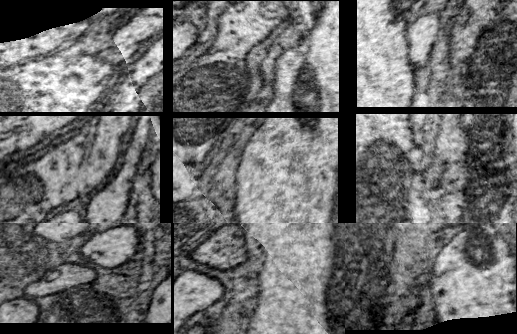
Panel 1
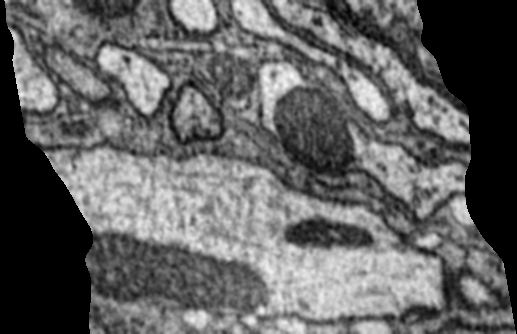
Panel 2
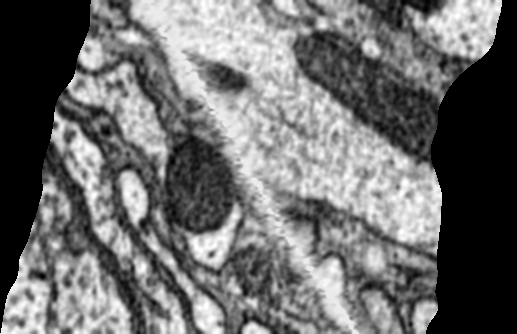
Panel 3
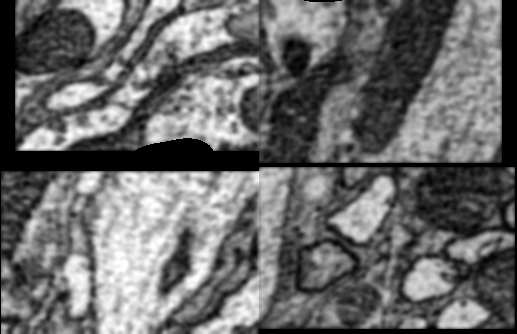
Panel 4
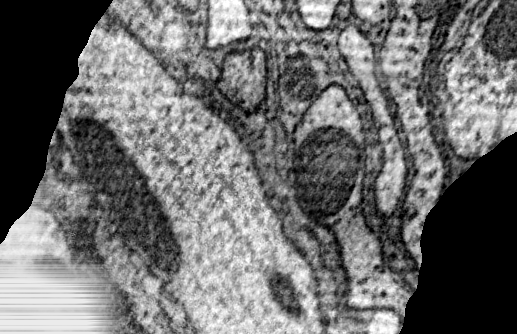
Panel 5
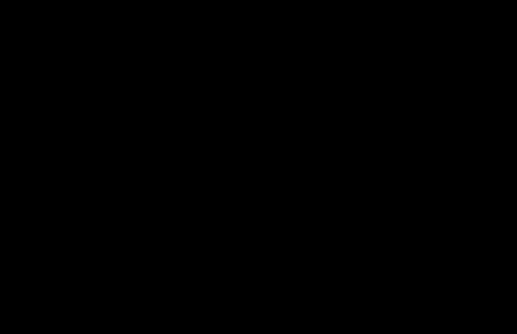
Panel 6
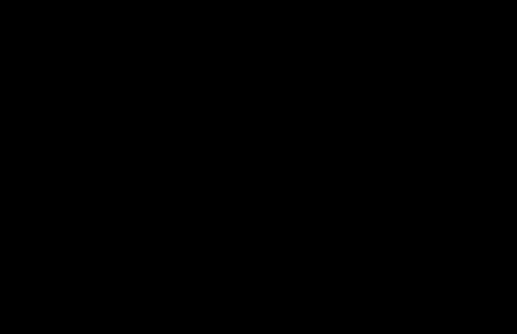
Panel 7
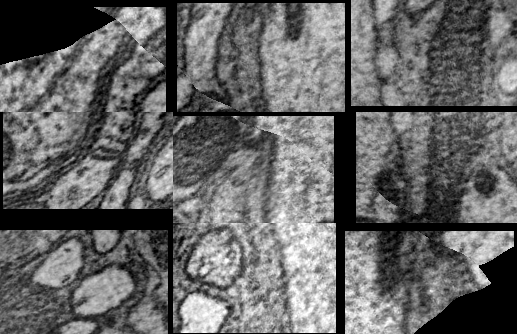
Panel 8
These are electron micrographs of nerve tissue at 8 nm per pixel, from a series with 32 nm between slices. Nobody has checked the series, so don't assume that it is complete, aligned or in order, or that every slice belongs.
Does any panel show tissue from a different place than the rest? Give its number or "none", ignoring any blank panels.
none

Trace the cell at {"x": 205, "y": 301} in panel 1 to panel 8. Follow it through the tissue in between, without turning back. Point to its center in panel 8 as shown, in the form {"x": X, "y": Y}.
{"x": 202, "y": 315}

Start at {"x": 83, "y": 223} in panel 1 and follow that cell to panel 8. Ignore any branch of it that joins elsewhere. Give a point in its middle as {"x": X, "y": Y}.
{"x": 57, "y": 269}

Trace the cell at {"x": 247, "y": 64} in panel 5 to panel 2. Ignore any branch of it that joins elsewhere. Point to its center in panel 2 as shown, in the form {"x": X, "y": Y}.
{"x": 194, "y": 118}

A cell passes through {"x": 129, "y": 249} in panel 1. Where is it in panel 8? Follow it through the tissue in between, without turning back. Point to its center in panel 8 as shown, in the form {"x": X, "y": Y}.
{"x": 103, "y": 291}

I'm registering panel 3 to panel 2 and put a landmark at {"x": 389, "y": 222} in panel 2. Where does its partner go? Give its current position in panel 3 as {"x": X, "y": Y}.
{"x": 166, "y": 69}

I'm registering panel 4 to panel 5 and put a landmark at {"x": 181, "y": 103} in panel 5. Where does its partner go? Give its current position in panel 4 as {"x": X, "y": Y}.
{"x": 269, "y": 233}

